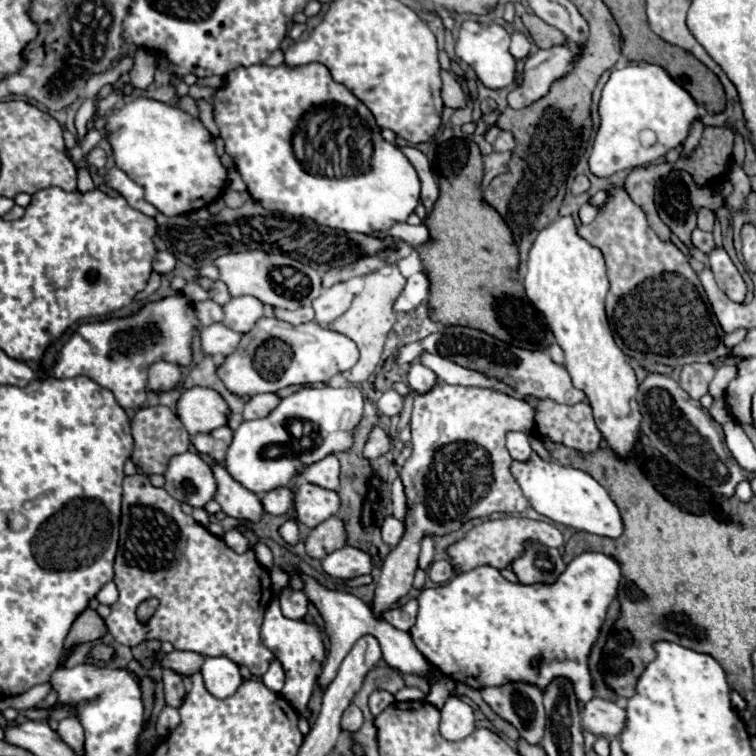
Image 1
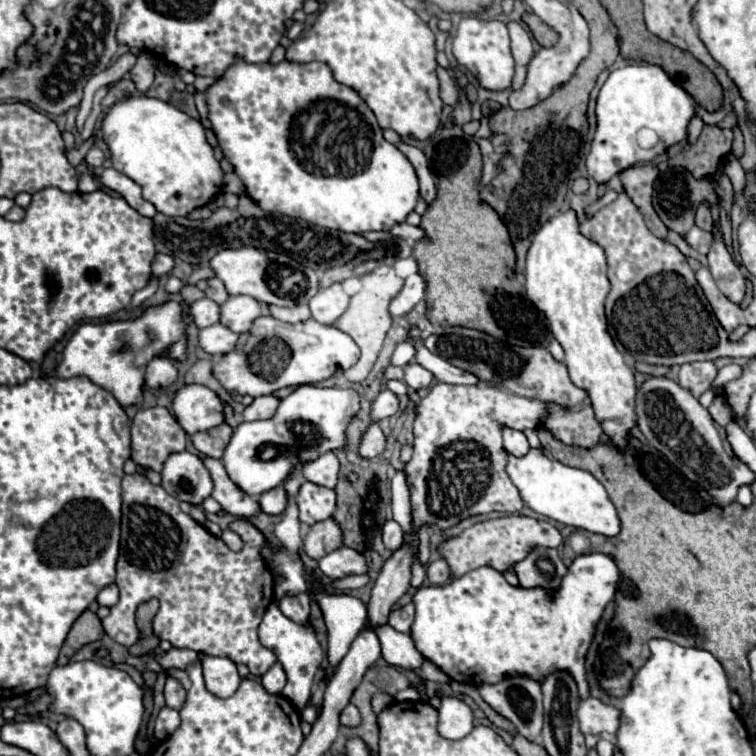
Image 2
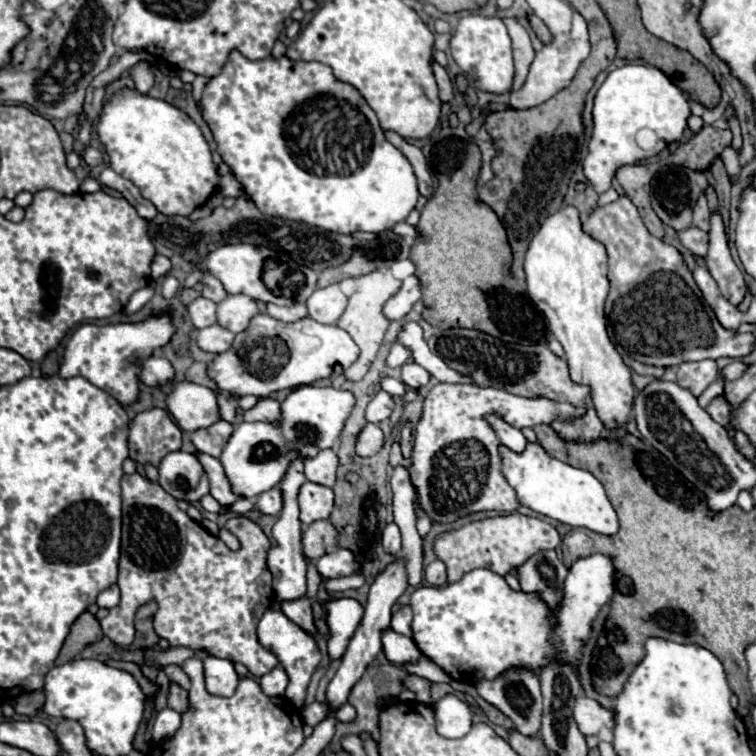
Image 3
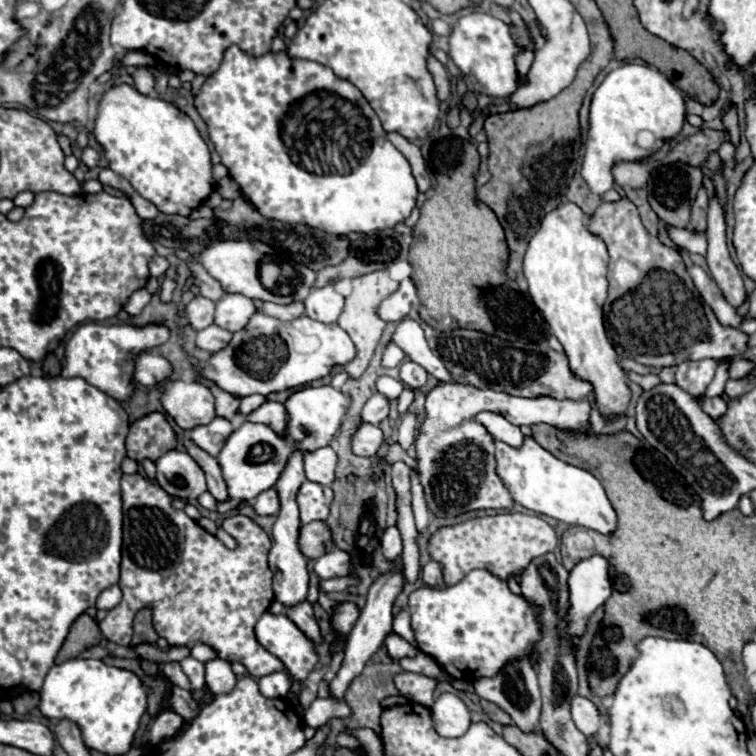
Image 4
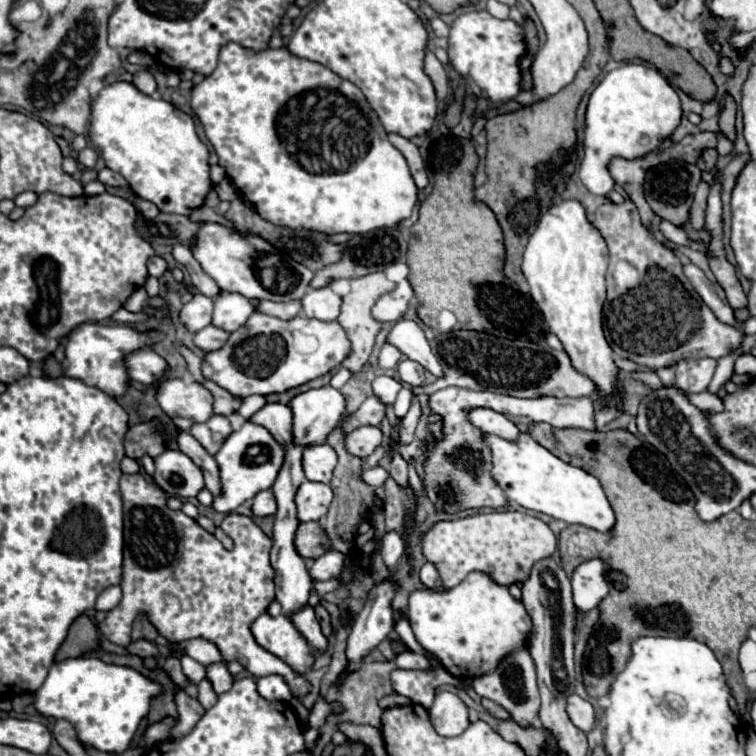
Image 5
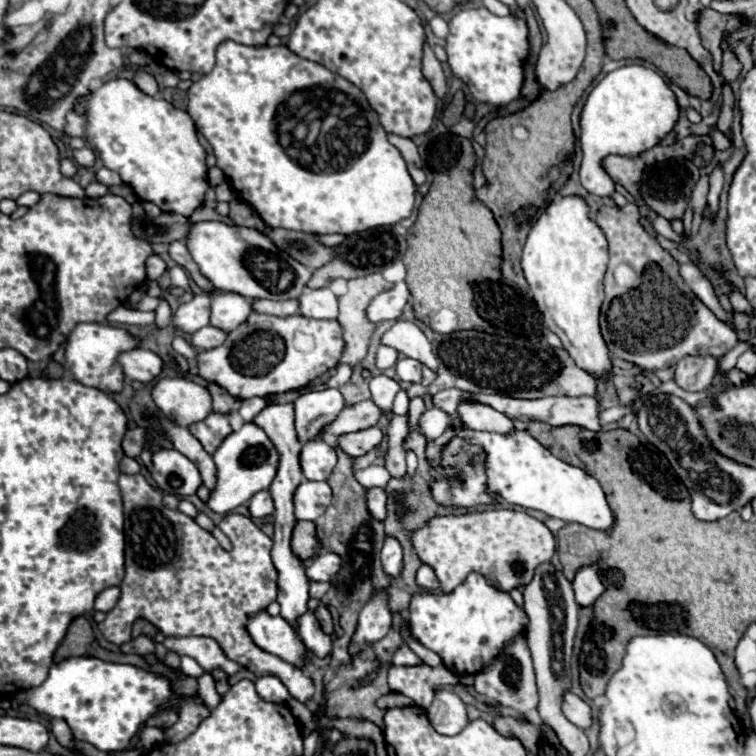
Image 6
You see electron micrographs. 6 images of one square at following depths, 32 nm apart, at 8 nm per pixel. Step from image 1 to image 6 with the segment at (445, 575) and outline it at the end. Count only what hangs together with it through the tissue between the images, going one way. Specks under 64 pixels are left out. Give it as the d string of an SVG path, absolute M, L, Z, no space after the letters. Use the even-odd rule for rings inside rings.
M428 564L420 566L420 570L418 570L418 574L416 574L416 582L418 582L424 590L430 590L430 592L436 592L436 590L440 588L440 582L438 582L438 578L436 578L436 574L434 574L434 568L428 566Z

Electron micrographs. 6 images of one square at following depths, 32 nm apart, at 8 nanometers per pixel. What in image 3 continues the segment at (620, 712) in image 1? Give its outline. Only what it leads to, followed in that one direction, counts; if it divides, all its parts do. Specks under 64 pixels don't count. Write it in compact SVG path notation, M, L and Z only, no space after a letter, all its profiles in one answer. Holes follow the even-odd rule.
M578 696L576 698L576 708L574 708L574 718L584 736L588 734L598 734L602 728L612 730L614 728L614 710L602 706L598 700Z

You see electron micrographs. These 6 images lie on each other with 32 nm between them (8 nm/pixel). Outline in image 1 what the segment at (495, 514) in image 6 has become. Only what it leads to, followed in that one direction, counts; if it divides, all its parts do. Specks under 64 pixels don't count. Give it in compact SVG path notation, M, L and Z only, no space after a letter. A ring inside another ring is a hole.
M508 516L508 518L488 520L488 522L478 524L458 544L450 546L448 554L450 554L450 560L452 560L452 564L458 572L466 572L466 570L472 570L472 568L482 566L482 564L488 564L488 566L494 566L494 568L502 570L502 568L510 566L516 556L520 556L520 552L524 550L526 540L536 540L536 542L542 542L542 544L554 546L554 548L560 548L564 544L564 536L554 524Z

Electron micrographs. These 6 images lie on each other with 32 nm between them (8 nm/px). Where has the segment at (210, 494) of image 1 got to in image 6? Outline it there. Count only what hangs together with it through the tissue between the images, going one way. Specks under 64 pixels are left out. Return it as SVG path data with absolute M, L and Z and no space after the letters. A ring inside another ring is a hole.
M162 448L160 452L156 452L152 456L152 480L156 482L156 486L166 492L166 494L178 494L182 498L186 496L194 496L198 492L198 488L202 486L202 476L200 470L196 468L196 464L192 464L192 460L188 460L184 454L180 454L174 448Z

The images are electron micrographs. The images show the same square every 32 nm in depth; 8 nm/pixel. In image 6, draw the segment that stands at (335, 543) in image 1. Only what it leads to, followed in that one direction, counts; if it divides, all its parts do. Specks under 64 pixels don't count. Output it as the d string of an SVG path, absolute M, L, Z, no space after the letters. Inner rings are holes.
M298 522L292 534L292 550L298 558L308 560L322 552L322 542L316 536L316 524L314 522Z

